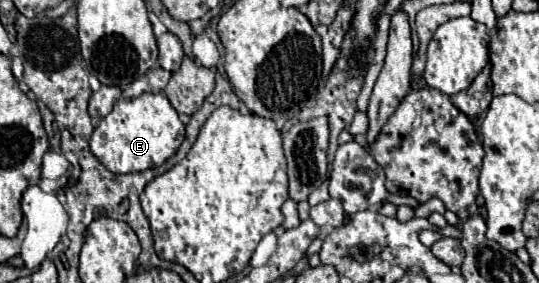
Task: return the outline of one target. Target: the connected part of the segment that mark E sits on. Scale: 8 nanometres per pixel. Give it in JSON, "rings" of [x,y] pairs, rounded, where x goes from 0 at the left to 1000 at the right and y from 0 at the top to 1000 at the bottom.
{"rings":[[[267,329],[245,357],[223,350],[186,428],[167,491],[171,548],[208,611],[234,618],[308,576],[341,498],[341,435],[308,336]]]}

